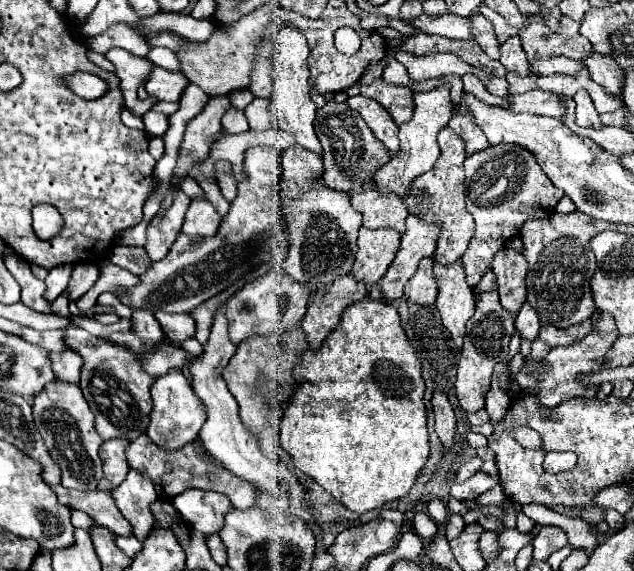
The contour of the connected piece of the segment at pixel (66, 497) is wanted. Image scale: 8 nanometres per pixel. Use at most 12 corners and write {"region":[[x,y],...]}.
{"region":[[52,486],[60,504],[86,512],[114,534],[132,534],[110,492]]}

